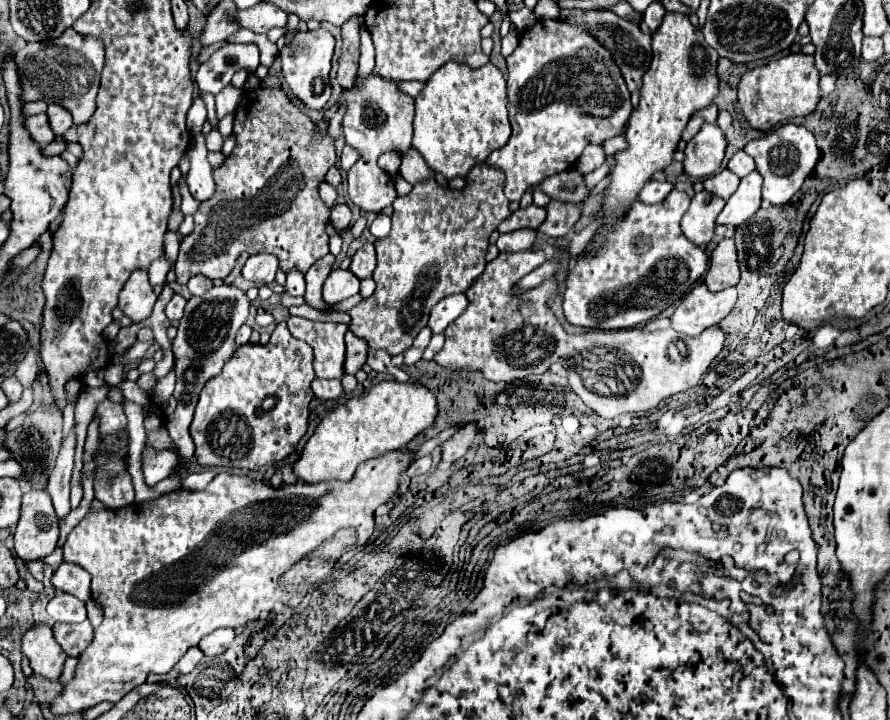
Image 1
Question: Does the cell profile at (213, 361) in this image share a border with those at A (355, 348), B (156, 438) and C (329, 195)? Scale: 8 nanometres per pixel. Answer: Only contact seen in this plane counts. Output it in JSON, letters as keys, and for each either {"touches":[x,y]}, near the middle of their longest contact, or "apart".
{"A":"apart","B":{"touches":[171,437]},"C":"apart"}

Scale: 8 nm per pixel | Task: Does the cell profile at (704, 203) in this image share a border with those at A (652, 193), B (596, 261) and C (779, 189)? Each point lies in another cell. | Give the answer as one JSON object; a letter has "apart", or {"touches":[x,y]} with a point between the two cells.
{"A":"apart","B":{"touches":[683,232]},"C":"apart"}

